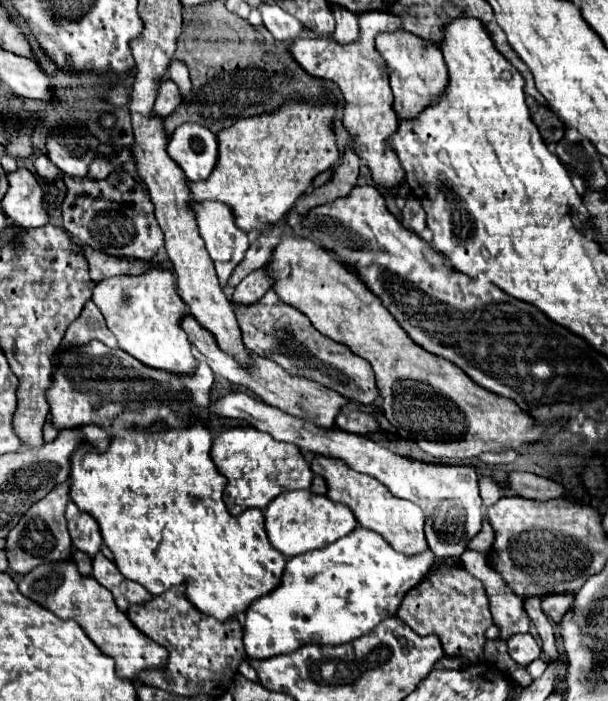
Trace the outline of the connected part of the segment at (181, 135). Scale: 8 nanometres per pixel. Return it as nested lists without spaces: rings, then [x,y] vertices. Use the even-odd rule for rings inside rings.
[[[183,123],[173,131],[167,151],[189,181],[201,181],[215,167],[217,137],[203,125]]]

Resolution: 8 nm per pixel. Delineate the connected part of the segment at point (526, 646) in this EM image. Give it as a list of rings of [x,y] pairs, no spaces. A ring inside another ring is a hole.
[[[529,633],[513,635],[507,641],[507,649],[509,649],[511,659],[517,665],[521,665],[521,667],[527,667],[531,661],[535,661],[535,659],[541,657],[541,647],[537,645],[537,641],[533,639],[533,635],[529,635]]]

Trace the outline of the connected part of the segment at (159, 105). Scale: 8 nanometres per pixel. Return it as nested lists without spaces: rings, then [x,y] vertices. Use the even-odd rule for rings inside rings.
[[[167,79],[167,81],[161,85],[159,93],[157,93],[157,99],[155,99],[155,105],[153,105],[151,115],[165,119],[167,115],[171,115],[171,113],[177,109],[179,103],[181,103],[179,89],[177,89],[177,85],[175,85],[171,79]]]

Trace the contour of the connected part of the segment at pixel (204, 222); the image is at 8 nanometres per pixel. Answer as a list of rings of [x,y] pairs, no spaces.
[[[217,201],[193,205],[197,213],[199,233],[207,243],[207,251],[215,263],[219,283],[225,287],[237,263],[241,263],[249,249],[249,237],[243,233],[233,219],[229,207]]]

